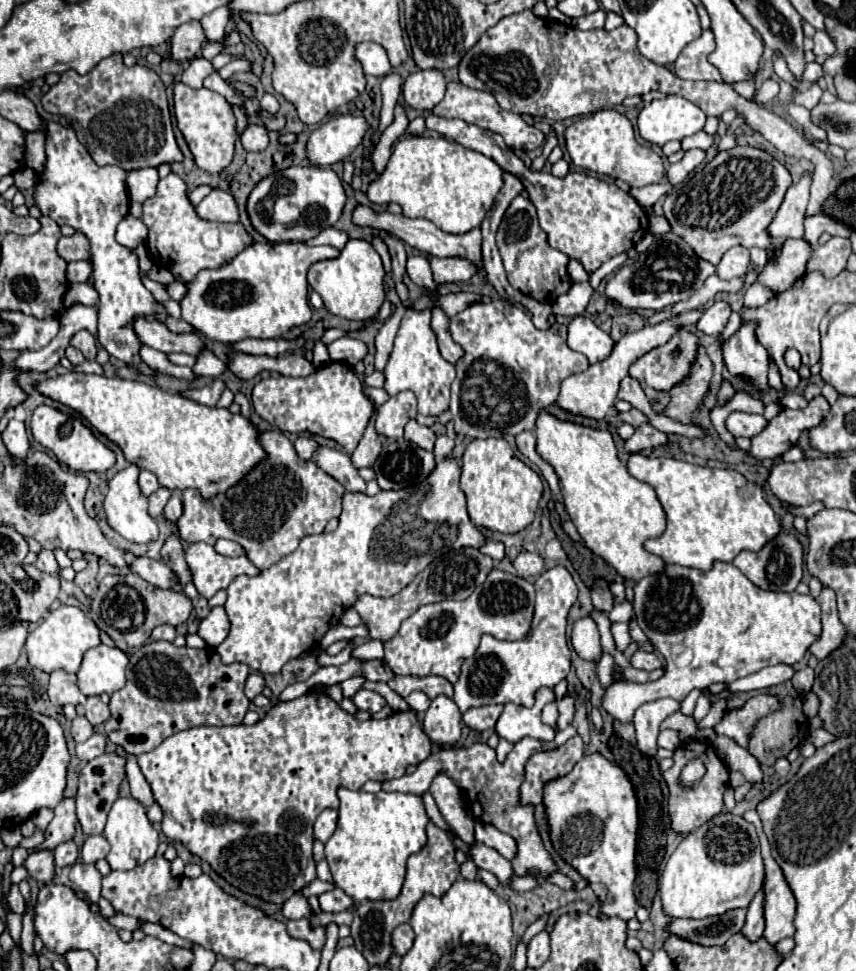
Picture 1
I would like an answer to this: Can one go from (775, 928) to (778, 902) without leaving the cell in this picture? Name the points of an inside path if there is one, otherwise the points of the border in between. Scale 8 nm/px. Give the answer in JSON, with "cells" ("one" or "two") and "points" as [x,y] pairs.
{"cells":"one","points":[[774,915]]}

